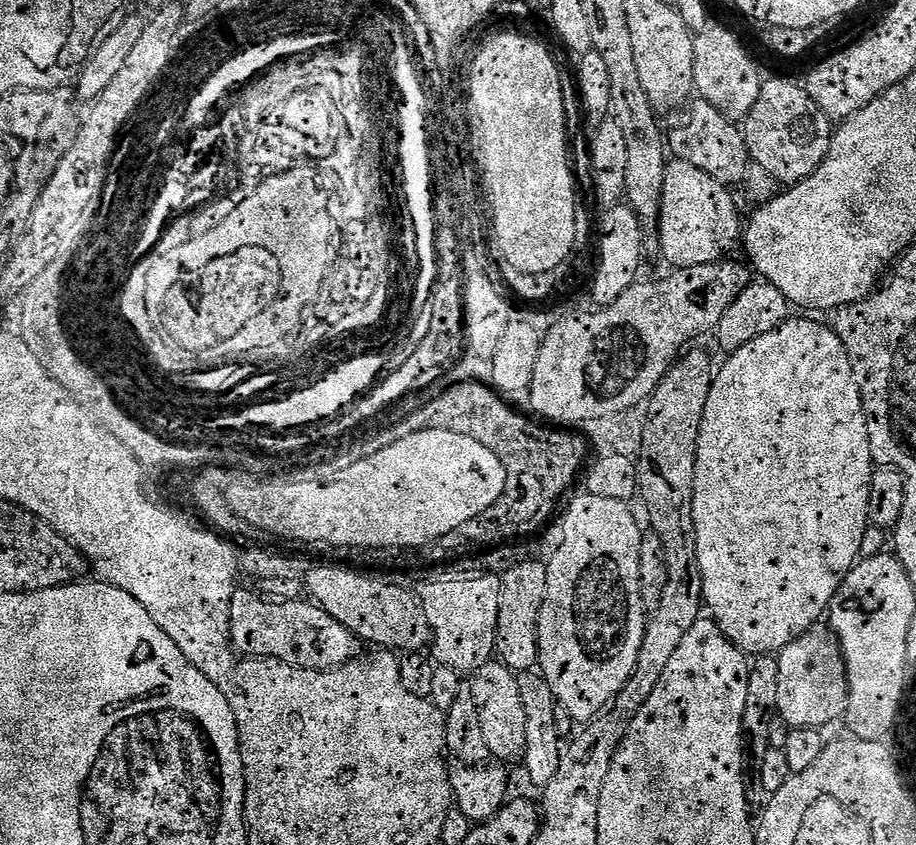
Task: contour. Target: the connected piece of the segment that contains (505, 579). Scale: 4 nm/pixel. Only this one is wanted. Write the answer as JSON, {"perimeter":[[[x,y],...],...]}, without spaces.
{"perimeter":[[[542,559],[524,560],[516,564],[508,573],[503,573],[500,582],[500,613],[496,631],[496,652],[499,659],[519,674],[537,667],[539,640],[536,627],[539,624],[539,611],[542,610],[547,594],[548,565]]]}

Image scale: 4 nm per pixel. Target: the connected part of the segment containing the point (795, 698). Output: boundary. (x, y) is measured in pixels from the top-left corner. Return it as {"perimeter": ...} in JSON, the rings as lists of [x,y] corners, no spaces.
{"perimeter":[[[813,626],[801,636],[795,636],[778,653],[780,661],[776,664],[776,712],[793,728],[817,728],[845,715],[848,711],[847,666],[844,664],[843,650],[839,638],[828,626]]]}

